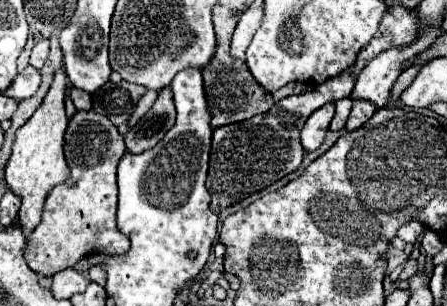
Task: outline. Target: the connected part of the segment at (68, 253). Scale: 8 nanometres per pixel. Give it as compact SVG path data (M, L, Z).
M77 111L73 115L65 133L65 159L71 175L59 185L59 193L47 195L43 219L25 243L23 257L33 271L53 275L89 255L115 257L129 251L129 239L115 223L117 163L125 151L123 137L105 115L95 111Z

